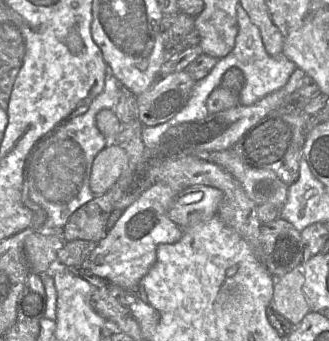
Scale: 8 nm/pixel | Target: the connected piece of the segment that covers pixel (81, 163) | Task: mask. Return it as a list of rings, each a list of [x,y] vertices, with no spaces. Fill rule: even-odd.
[[[107,66],[107,74],[103,91],[91,102],[87,111],[83,114],[71,117],[60,123],[55,129],[47,133],[36,142],[26,159],[26,176],[28,182],[28,196],[32,202],[39,205],[47,214],[44,225],[38,232],[50,231],[53,228],[63,228],[70,216],[82,205],[94,198],[90,189],[90,174],[95,156],[106,145],[107,140],[96,126],[96,115],[103,109],[113,109],[119,100],[121,83],[110,72]]]

